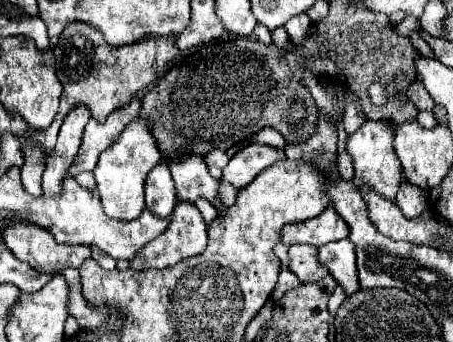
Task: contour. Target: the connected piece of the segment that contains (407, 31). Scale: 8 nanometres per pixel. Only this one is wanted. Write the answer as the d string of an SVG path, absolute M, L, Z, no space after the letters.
M405 17L405 19L403 19L403 23L395 27L395 31L397 31L397 35L403 35L403 37L409 37L409 35L413 35L413 33L417 33L417 35L419 35L419 33L421 33L419 19Z

